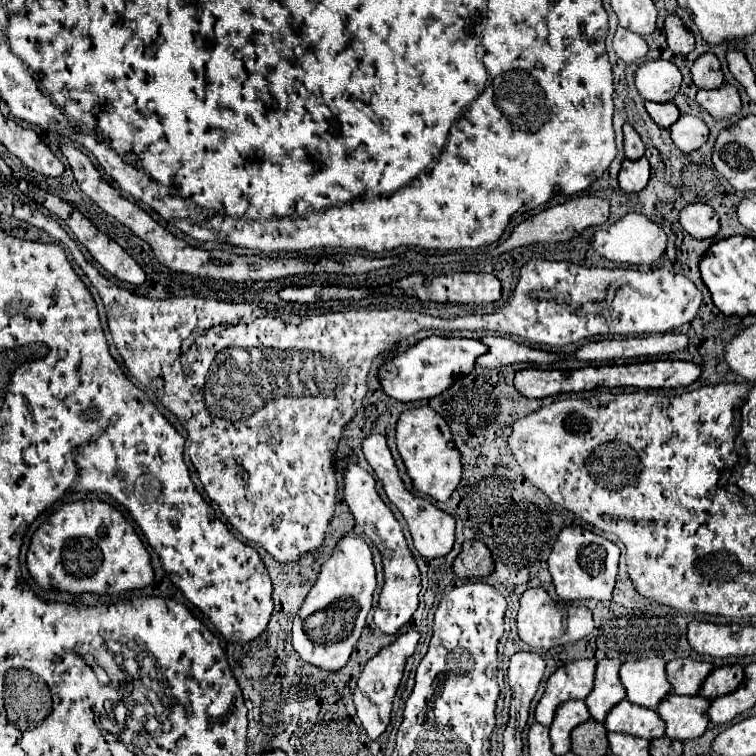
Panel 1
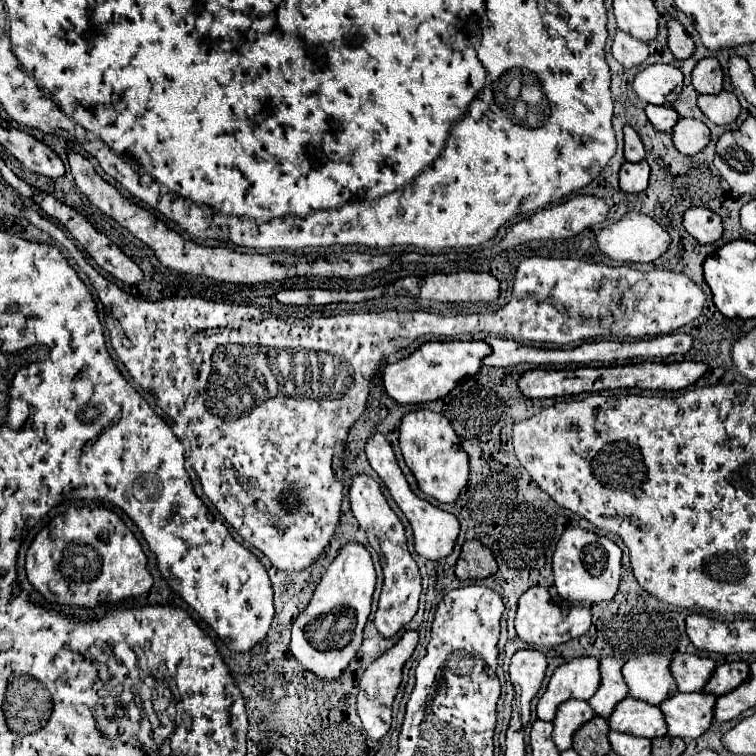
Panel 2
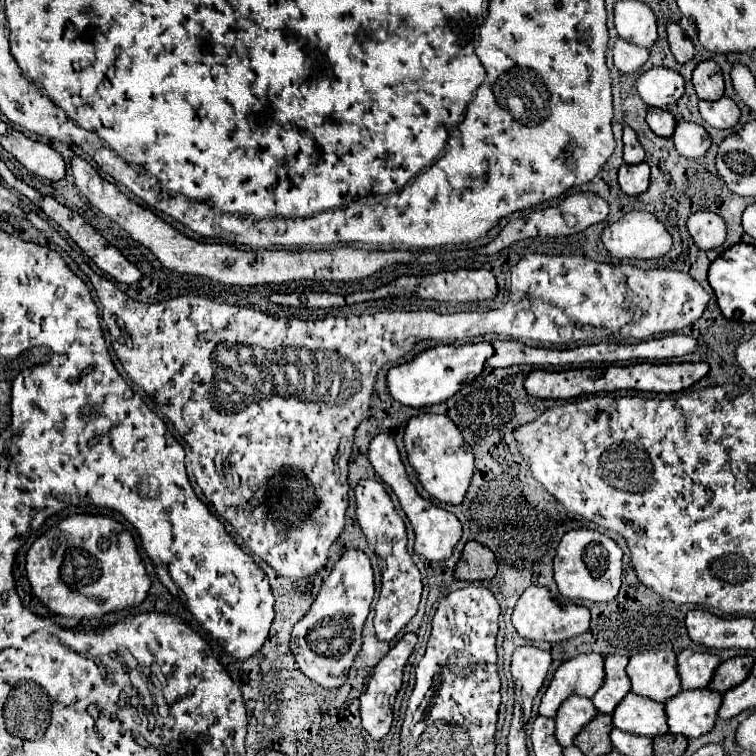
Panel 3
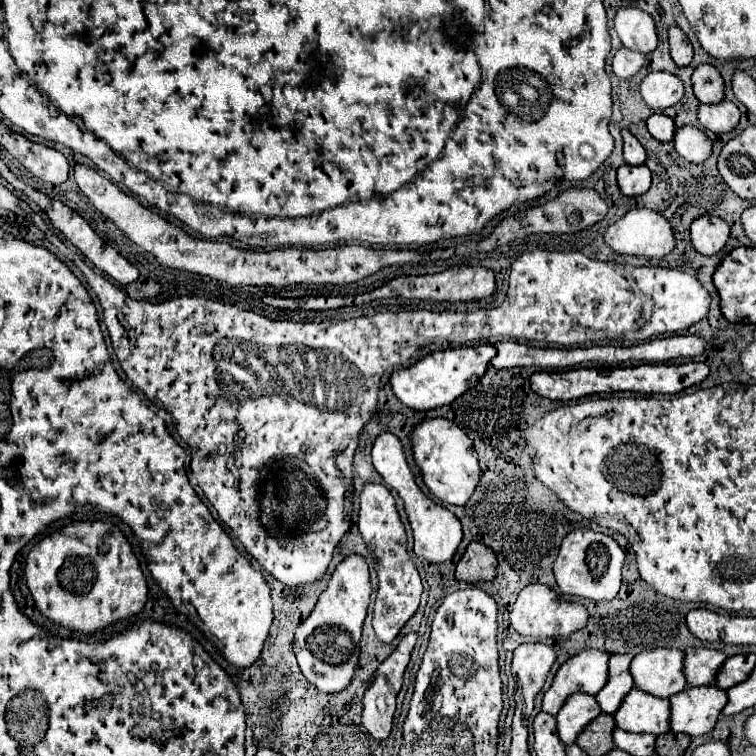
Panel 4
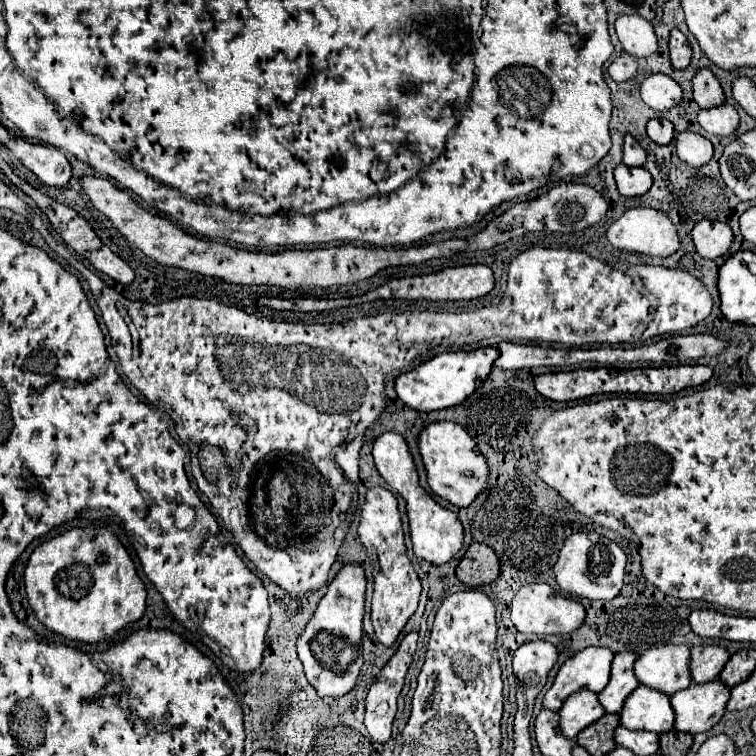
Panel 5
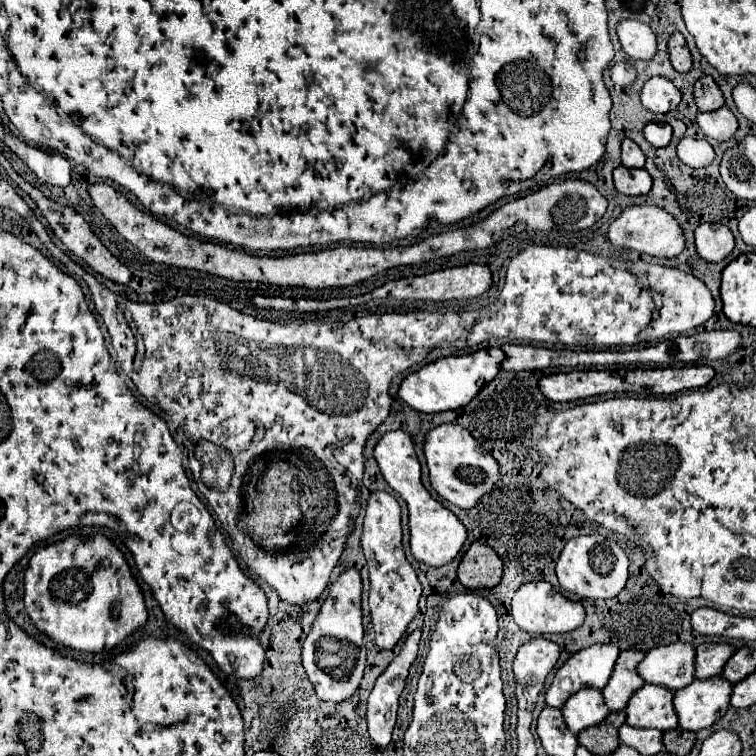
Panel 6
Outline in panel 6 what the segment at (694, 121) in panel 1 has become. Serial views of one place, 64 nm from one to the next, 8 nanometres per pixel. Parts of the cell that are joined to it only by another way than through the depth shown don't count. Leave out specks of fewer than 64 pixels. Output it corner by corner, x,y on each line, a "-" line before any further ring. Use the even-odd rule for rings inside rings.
684,136
678,142
678,158
690,168
706,168
714,160
714,148
706,140

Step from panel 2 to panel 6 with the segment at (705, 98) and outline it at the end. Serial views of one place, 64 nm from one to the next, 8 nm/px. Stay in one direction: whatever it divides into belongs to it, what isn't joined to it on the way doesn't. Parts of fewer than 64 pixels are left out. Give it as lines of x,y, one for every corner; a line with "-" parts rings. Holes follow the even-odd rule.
722,106
722,108
712,110
712,112
700,112
698,114
698,126
702,128
702,132
708,138
724,142
724,140
730,140
736,134
738,120
730,112
728,106

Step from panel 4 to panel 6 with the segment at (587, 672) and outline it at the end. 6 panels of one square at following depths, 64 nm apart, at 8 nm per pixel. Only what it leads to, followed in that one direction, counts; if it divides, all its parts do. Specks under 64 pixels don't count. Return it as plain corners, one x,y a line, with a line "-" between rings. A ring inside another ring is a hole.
594,644
576,652
556,672
552,686
546,692
546,706
562,708
564,702
582,686
602,690
612,674
620,650
612,644

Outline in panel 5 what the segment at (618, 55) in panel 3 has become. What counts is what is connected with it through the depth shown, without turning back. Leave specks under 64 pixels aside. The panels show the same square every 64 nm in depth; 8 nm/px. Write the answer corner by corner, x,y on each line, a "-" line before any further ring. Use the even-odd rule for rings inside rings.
622,54
622,56
618,56
612,64
610,64
610,68
608,68
608,72
610,72
610,76
616,80
616,82
626,82
626,80
630,80
632,76
636,76
636,70
638,70
638,60
634,58
634,56
630,56
630,54

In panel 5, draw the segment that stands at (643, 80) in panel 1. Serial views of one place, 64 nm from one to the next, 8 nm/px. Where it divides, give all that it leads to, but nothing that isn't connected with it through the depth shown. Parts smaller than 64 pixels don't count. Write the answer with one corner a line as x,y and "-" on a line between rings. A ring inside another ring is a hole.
650,74
640,84
640,90
642,90
642,100
658,112
670,110
682,100
680,84
672,80
668,74

